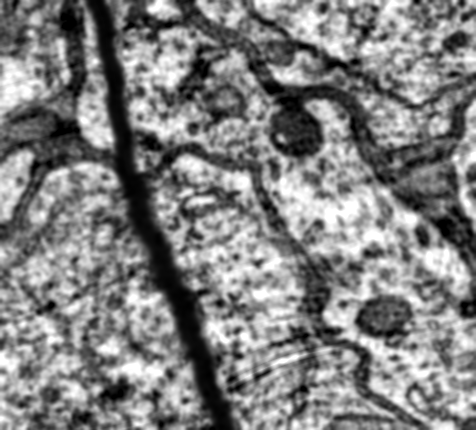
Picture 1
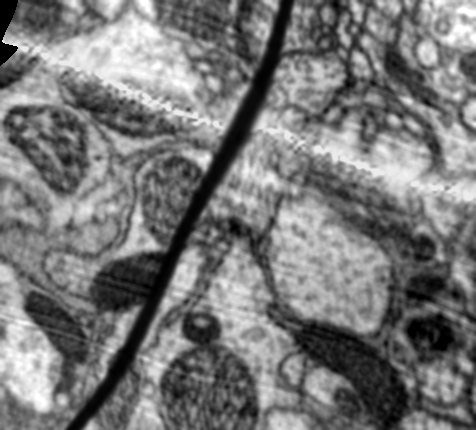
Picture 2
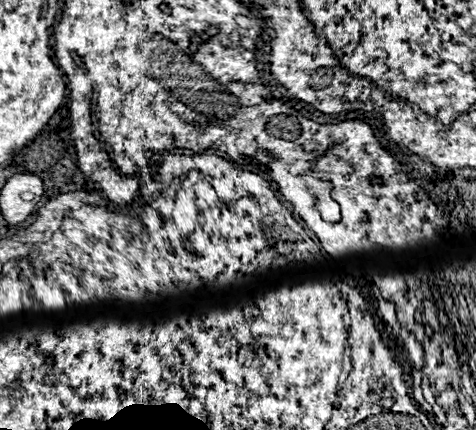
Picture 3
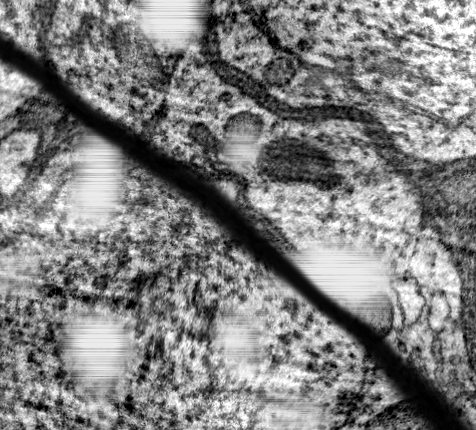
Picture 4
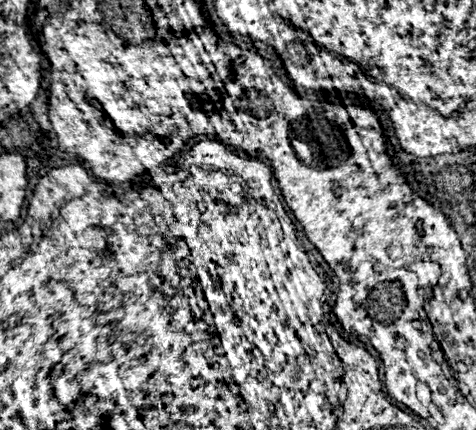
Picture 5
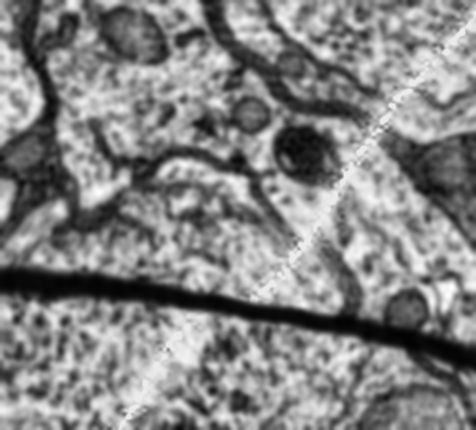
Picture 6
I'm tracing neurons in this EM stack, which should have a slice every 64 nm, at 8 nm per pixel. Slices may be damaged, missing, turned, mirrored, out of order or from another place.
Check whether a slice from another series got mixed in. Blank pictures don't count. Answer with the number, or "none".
2

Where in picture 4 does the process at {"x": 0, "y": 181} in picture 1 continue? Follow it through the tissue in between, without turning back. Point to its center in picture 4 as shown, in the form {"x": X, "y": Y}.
{"x": 15, "y": 158}

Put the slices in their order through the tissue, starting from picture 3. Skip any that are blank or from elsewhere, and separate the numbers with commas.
3, 4, 6, 5, 1

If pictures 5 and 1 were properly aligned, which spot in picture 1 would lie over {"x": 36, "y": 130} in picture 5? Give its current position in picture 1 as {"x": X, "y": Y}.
{"x": 62, "y": 121}

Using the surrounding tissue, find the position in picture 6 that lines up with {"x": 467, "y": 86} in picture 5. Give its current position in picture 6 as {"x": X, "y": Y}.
{"x": 468, "y": 78}

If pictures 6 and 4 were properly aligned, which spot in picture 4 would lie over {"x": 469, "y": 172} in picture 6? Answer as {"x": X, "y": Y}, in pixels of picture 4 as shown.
{"x": 475, "y": 194}

